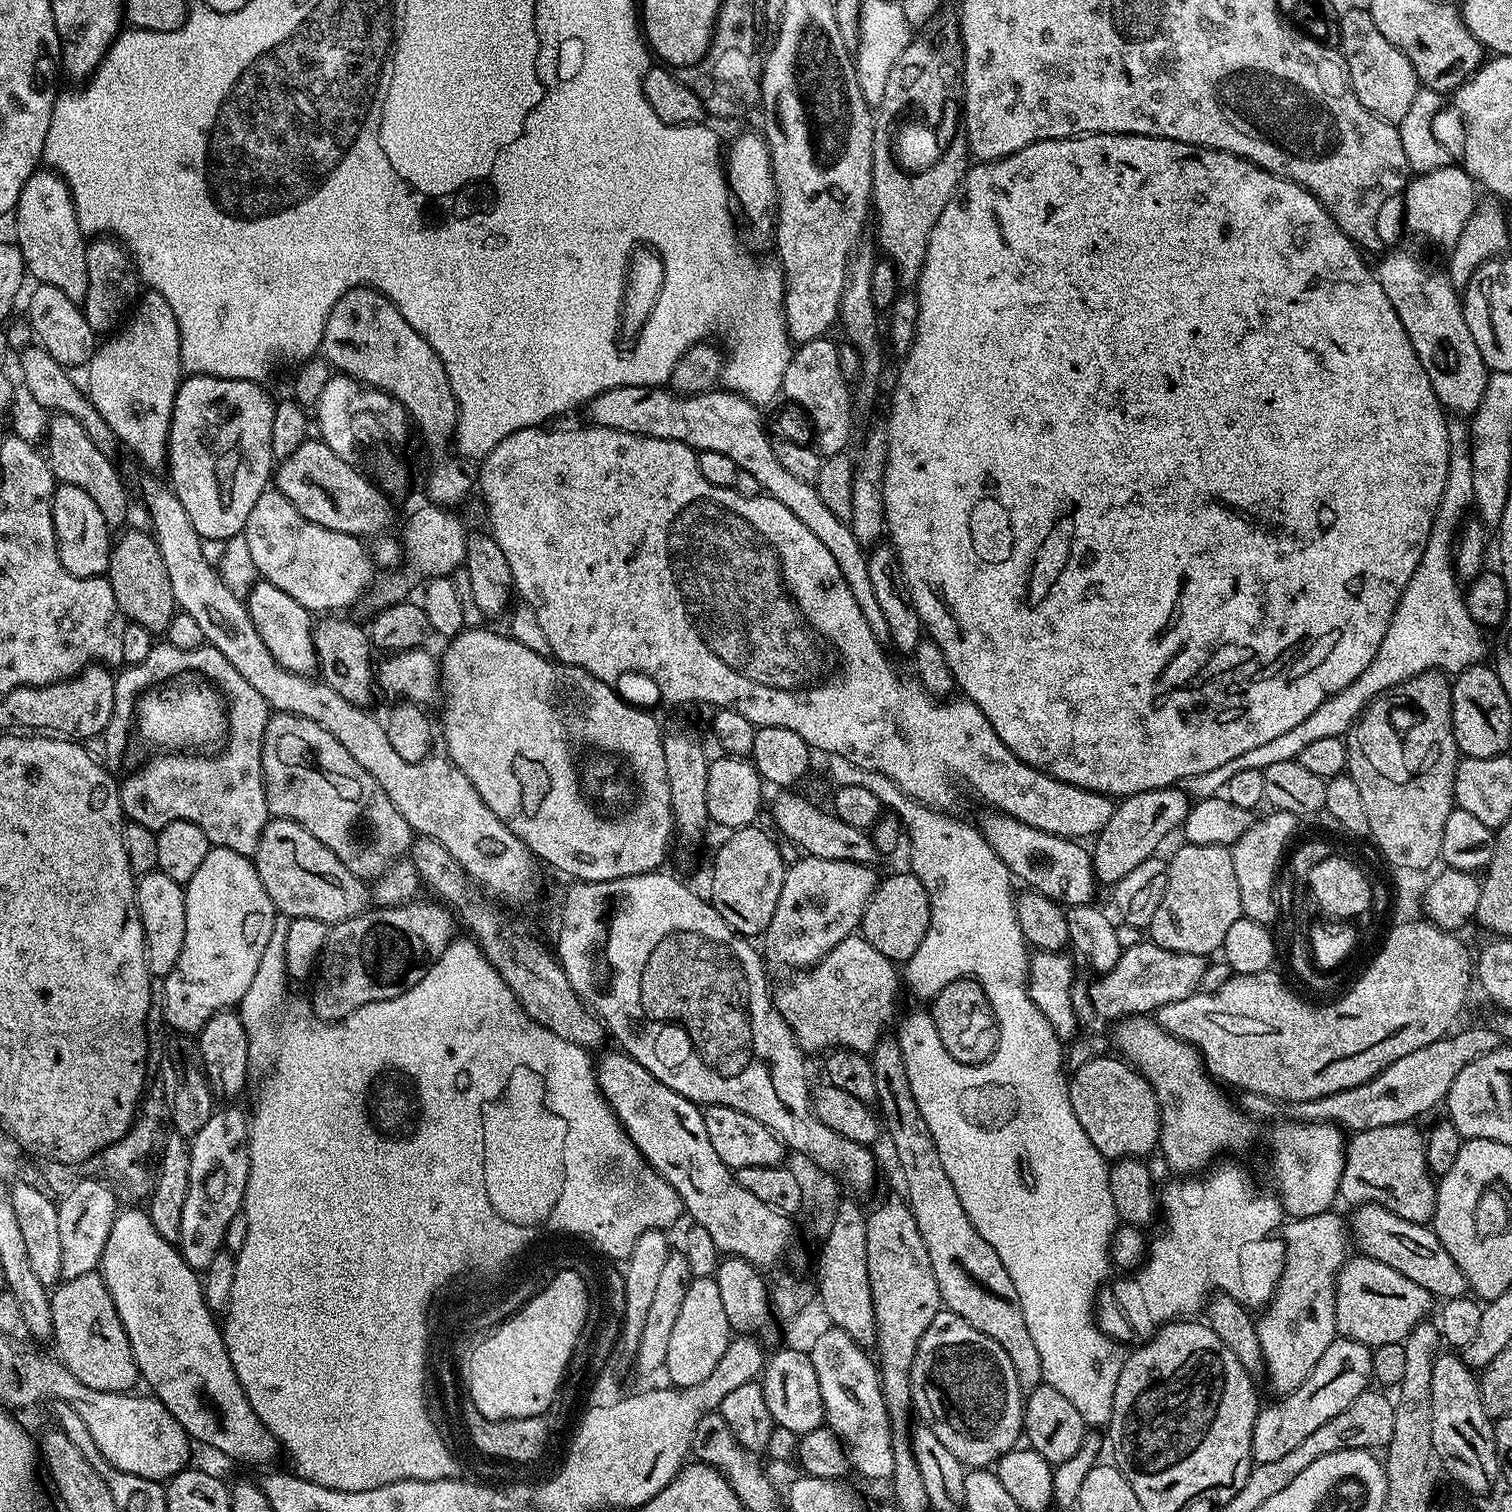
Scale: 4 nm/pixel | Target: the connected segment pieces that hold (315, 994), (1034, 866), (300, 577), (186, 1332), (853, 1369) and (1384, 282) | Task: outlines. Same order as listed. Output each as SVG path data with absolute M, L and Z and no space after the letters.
M417 898L408 904L392 907L372 906L354 918L331 925L328 940L324 943L324 951L318 961L316 989L312 992L312 1000L310 999L312 1015L325 1022L345 1020L350 1014L354 1014L354 1010L370 1002L398 998L398 994L422 982L426 970L430 970L430 966L434 966L434 962L438 962L442 954L446 954L446 946L450 946L458 936L458 921L452 909L432 900Z
M992 810L987 814L989 816L984 821L979 821L978 827L984 833L986 842L994 850L994 854L998 854L998 858L1002 858L1002 862L1006 862L1006 866L1019 883L1020 880L1024 883L1021 885L1027 886L1031 891L1040 892L1061 906L1093 903L1092 895L1098 888L1098 881L1095 871L1092 869L1092 853L1087 847L1084 849L1080 845L1083 843L1066 836L1055 836L1046 834L1042 830L1034 830L1034 826L1026 826L1014 819L1013 816L1007 816L1004 812Z
M265 490L256 496L254 510L250 510L250 518L246 518L242 535L246 546L250 546L250 558L254 558L257 573L278 586L278 590L290 594L294 602L313 614L332 614L337 610L348 610L344 608L350 607L364 591L365 595L373 587L374 565L365 541L359 536L342 534L338 530L326 530L326 526L318 526L318 522L302 518L302 514L294 510L294 506L281 492Z
M132 1206L127 1209L129 1212L117 1211L110 1226L110 1238L106 1238L106 1246L102 1250L98 1271L126 1330L139 1379L152 1387L151 1395L166 1406L193 1441L201 1440L214 1451L232 1460L241 1460L244 1464L274 1459L276 1448L278 1452L276 1436L266 1430L258 1414L254 1414L238 1382L238 1374L234 1374L221 1325L204 1300L204 1286L197 1269L191 1268L180 1257L179 1247L173 1241L162 1238L162 1234L154 1230L154 1222L147 1211L140 1209L139 1212L138 1209Z
M828 1326L813 1342L810 1355L822 1390L824 1415L832 1431L840 1437L849 1465L855 1471L857 1468L868 1480L887 1481L894 1470L892 1427L888 1421L877 1363L854 1342L854 1338L850 1338L850 1334L835 1326Z
M1386 252L1374 264L1376 277L1386 298L1390 298L1390 306L1394 306L1398 318L1402 318L1402 326L1414 346L1414 354L1418 354L1418 362L1422 362L1430 378L1434 394L1449 413L1457 412L1460 418L1471 417L1482 402L1482 394L1486 394L1490 369L1482 354L1478 354L1470 326L1466 326L1457 285L1441 269L1439 272L1436 268L1427 268L1408 252Z

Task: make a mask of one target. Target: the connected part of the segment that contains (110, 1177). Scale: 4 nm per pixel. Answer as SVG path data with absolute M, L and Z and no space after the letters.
M158 1082L152 1084L141 1104L142 1114L146 1114L136 1126L134 1132L128 1134L122 1142L116 1142L95 1152L90 1163L85 1165L85 1173L91 1179L103 1180L118 1195L119 1201L125 1204L136 1204L139 1198L149 1195L154 1187L151 1171L148 1172L148 1160L156 1142L156 1135L165 1124L169 1125L169 1106L165 1098L165 1086L160 1086Z

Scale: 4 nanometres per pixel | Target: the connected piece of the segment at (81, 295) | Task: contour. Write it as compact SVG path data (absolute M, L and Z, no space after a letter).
M37 170L28 179L14 209L16 236L14 242L22 250L24 266L33 281L58 286L66 298L83 302L88 289L86 233L78 226L76 211L68 183L51 170Z

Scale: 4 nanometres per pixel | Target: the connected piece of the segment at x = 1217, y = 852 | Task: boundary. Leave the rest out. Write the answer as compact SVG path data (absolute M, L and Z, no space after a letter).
M1187 842L1181 845L1181 848L1168 860L1166 894L1162 894L1162 902L1158 910L1154 910L1154 918L1146 932L1147 935L1152 935L1149 936L1151 943L1162 946L1166 950L1174 950L1182 954L1198 954L1208 958L1211 957L1211 952L1219 953L1223 949L1224 939L1230 926L1234 926L1234 922L1242 918L1238 898L1238 878L1234 878L1232 854L1225 845L1198 846Z

